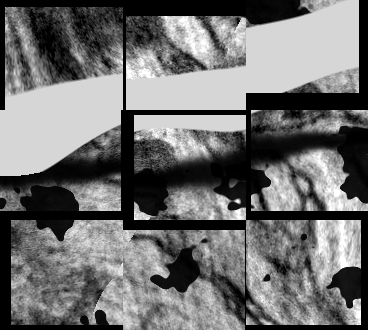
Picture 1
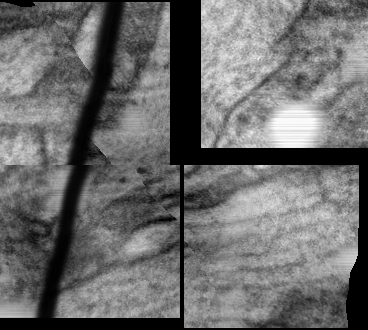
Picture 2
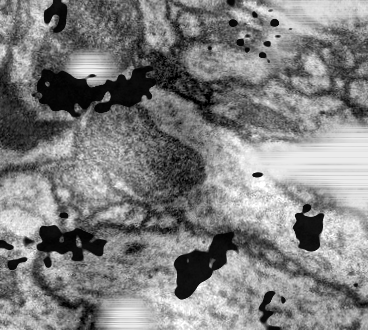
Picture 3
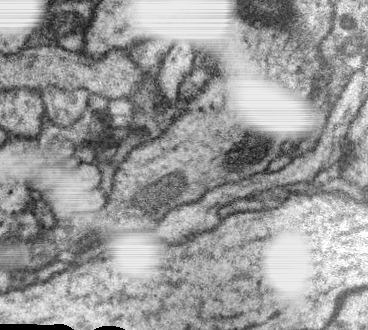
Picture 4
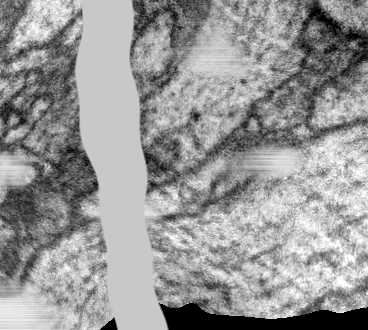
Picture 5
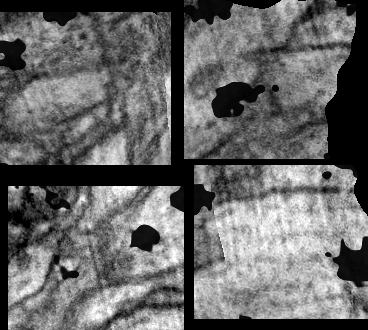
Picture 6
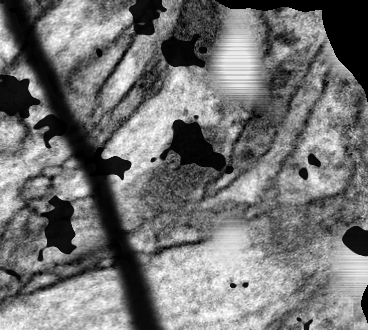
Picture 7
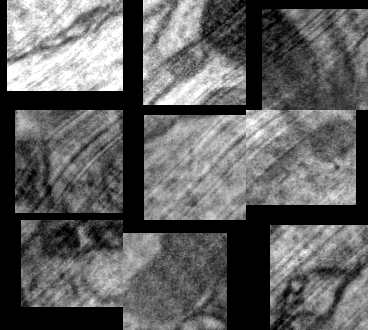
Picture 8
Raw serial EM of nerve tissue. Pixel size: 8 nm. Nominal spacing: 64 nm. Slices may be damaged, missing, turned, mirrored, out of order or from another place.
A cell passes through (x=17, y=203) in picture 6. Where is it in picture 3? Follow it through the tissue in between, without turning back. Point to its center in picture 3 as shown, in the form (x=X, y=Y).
(x=367, y=95)

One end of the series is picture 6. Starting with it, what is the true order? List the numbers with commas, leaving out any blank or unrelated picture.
6, 5, 2, 4, 7, 1, 8, 3

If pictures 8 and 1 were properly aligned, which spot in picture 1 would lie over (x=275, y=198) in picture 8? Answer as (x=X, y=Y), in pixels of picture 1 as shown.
(x=53, y=287)

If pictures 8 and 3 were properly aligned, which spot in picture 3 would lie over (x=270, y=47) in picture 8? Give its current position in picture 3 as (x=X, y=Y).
(x=79, y=37)

